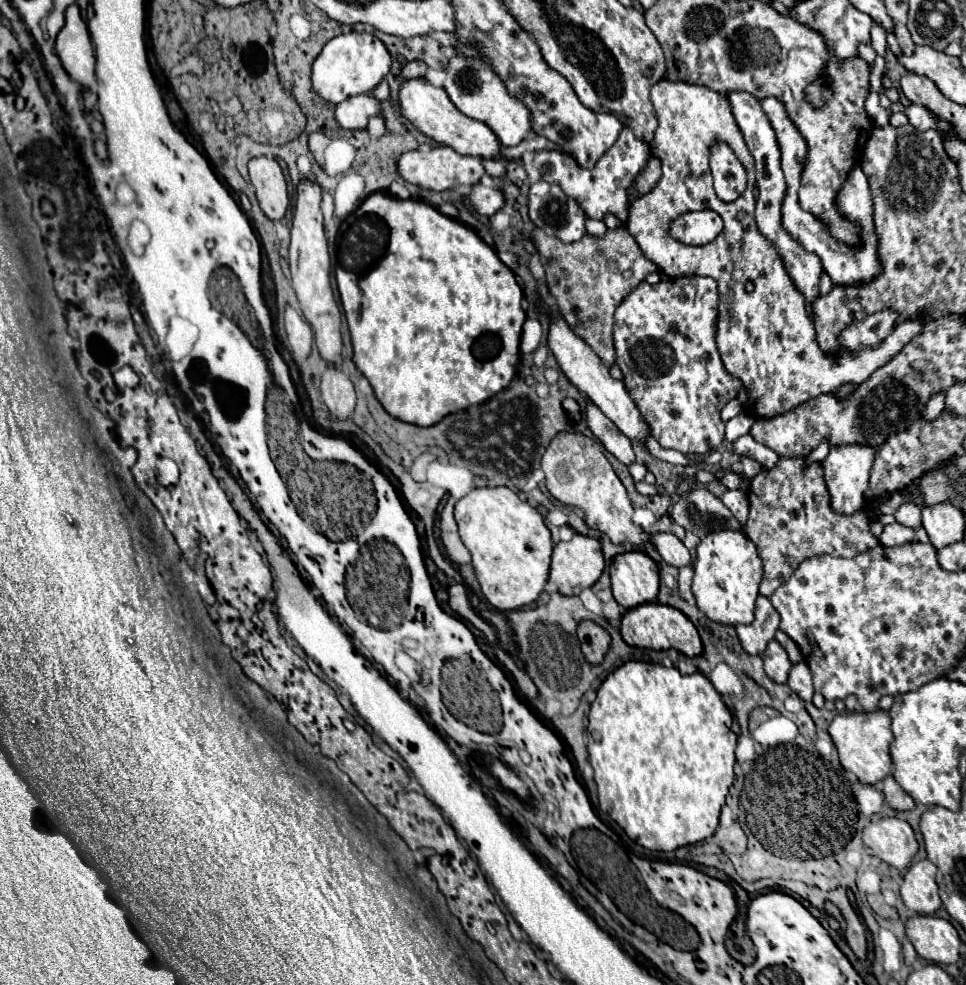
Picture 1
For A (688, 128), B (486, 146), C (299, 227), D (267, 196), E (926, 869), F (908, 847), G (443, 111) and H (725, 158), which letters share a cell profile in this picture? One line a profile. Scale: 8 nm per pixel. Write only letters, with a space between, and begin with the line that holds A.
A
B G
C
D
E
F
H

